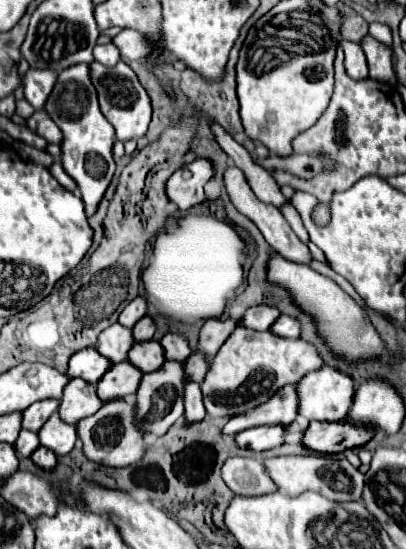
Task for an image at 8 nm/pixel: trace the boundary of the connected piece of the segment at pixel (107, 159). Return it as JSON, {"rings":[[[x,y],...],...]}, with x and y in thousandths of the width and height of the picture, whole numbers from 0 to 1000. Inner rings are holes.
{"rings":[[[185,117],[180,124],[160,124],[145,135],[135,160],[121,171],[106,200],[131,215],[131,222],[155,240],[150,299],[160,313],[190,332],[200,346],[200,361],[209,368],[209,390],[219,397],[239,386],[259,357],[259,346],[268,342],[283,317],[283,291],[278,291],[283,240],[278,230],[259,219],[259,211],[244,200],[239,168],[219,146],[219,120]]]}

